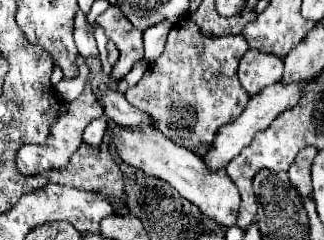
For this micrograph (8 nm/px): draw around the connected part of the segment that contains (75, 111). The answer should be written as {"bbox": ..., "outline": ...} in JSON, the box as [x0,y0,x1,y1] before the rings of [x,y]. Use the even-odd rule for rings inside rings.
{"bbox":[17,58,103,176],"outline":[[[89,58],[87,64],[91,66],[91,74],[89,74],[89,80],[85,84],[85,90],[79,98],[75,98],[73,102],[61,102],[57,111],[57,121],[51,126],[49,130],[49,138],[45,144],[37,144],[37,146],[23,146],[19,152],[17,152],[17,170],[25,176],[35,176],[35,174],[41,174],[45,170],[55,170],[55,168],[63,168],[69,164],[69,158],[71,154],[81,146],[81,134],[85,130],[85,126],[95,120],[95,118],[101,118],[103,116],[103,110],[101,110],[101,104],[97,102],[97,94],[91,90],[91,80],[101,72],[101,60],[99,58]]]}

